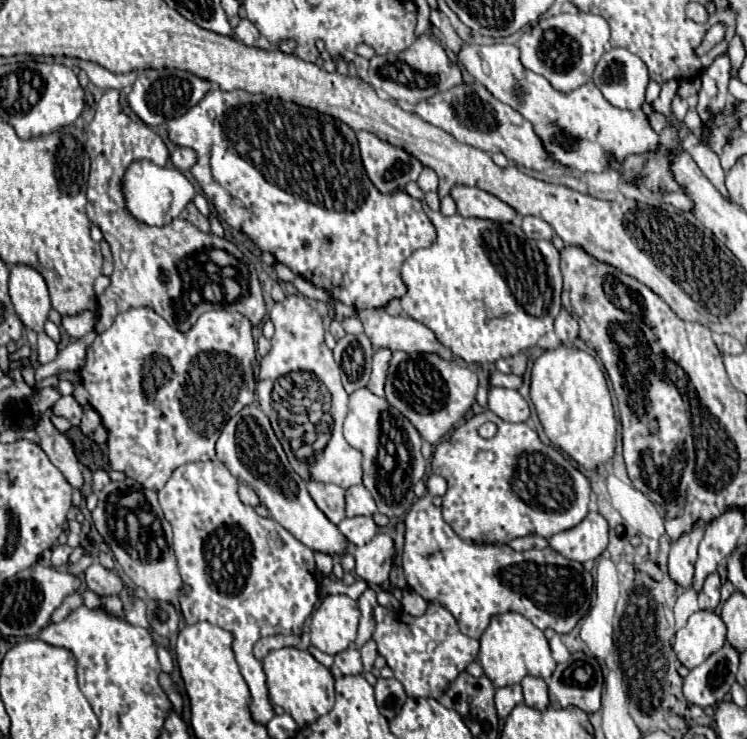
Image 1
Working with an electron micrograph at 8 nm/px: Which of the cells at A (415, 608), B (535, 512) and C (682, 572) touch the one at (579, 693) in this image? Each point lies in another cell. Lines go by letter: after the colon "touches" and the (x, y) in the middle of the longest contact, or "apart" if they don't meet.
A: apart
B: apart
C: apart

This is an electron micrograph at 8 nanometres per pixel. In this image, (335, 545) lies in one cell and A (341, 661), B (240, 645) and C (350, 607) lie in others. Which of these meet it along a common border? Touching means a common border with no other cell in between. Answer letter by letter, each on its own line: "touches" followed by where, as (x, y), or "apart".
A: apart
B: touches (291, 534)
C: apart

